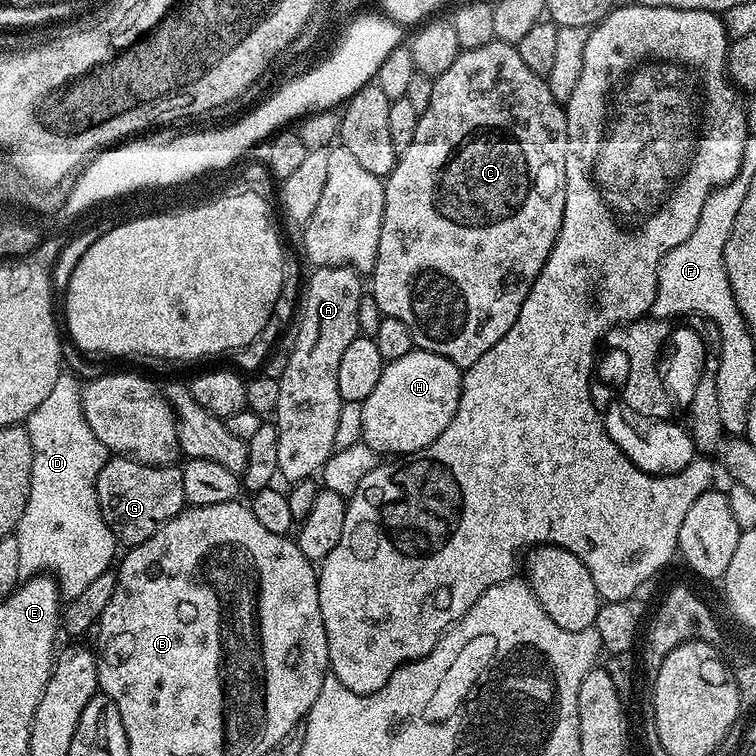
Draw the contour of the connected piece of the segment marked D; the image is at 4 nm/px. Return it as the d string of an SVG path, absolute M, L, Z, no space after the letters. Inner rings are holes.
M68 370L61 371L58 382L54 382L54 387L50 389L50 395L38 405L34 414L28 416L26 427L30 434L30 446L34 450L34 466L30 474L30 498L14 533L18 538L18 570L21 577L51 574L59 584L60 595L65 601L78 598L78 594L82 594L82 590L86 590L98 574L113 567L118 556L117 538L102 518L96 493L96 479L110 453L106 445L98 442L94 430L90 430L90 422L86 422L81 391L81 381L76 381Z

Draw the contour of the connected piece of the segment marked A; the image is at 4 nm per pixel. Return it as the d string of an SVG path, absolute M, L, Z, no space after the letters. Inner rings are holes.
M334 266L333 268L316 268L313 271L313 276L307 277L306 283L302 288L302 307L298 312L298 338L294 342L293 353L290 354L290 360L286 365L286 372L282 374L280 381L280 389L278 390L278 406L274 413L274 423L276 425L276 433L278 434L278 473L281 477L285 476L288 482L295 482L298 480L306 480L315 477L321 471L332 453L336 451L334 446L334 433L338 426L338 414L340 413L340 405L342 403L340 395L338 394L338 366L342 363L342 354L346 351L346 346L350 346L350 342L354 342L356 336L361 335L362 328L360 328L360 303L366 300L366 288L360 285L362 280L361 273L357 272L355 268L347 266Z

